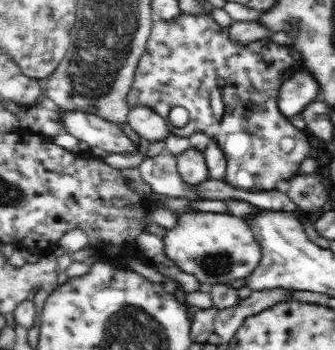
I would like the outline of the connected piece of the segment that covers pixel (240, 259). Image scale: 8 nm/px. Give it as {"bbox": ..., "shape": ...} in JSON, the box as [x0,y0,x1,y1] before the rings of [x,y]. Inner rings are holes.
{"bbox":[166,212,262,287],"shape":[[[185,212],[177,216],[179,224],[166,234],[169,259],[186,274],[193,274],[204,287],[245,279],[262,262],[262,249],[255,234],[241,217],[216,212]]]}

